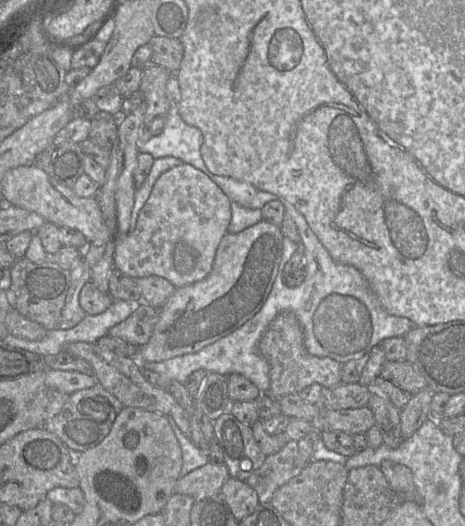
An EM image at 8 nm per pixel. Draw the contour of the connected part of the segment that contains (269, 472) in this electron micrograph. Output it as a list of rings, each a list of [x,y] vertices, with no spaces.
[[[290,439],[277,453],[267,455],[246,483],[257,492],[260,504],[269,503],[274,492],[297,476],[309,461],[300,454],[298,442]]]

